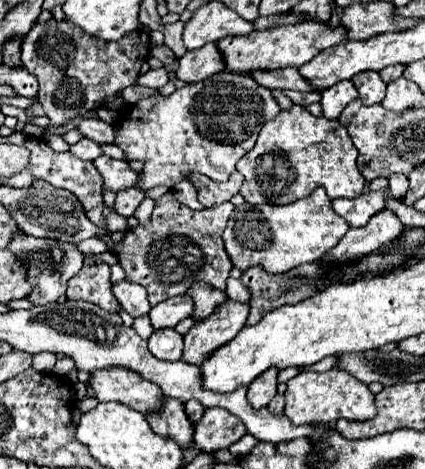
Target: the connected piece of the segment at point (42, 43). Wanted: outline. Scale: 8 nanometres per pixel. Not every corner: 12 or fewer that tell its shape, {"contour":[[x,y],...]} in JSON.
{"contour":[[33,25],[21,61],[51,125],[127,109],[149,35]]}

